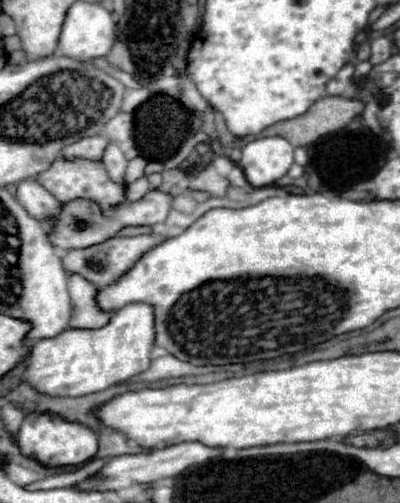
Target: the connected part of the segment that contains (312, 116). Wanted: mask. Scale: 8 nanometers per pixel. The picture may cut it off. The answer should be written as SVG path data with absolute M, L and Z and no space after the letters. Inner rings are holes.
M321 97L311 105L311 109L295 119L279 121L267 127L261 135L285 137L293 147L307 147L315 143L319 137L341 131L349 125L359 113L363 105L349 97Z

